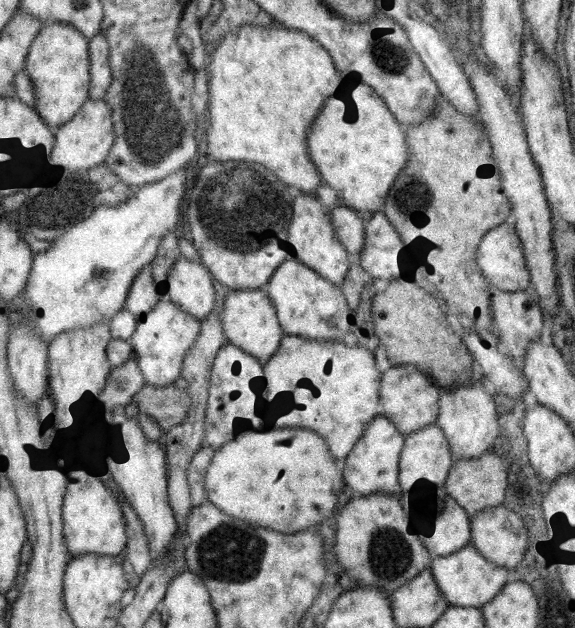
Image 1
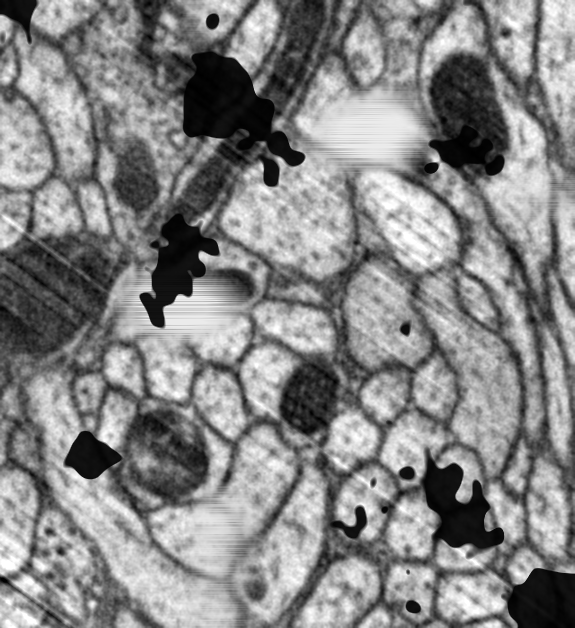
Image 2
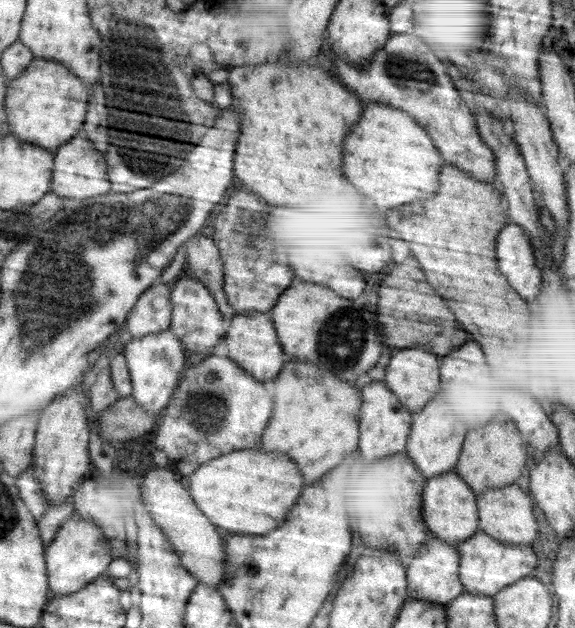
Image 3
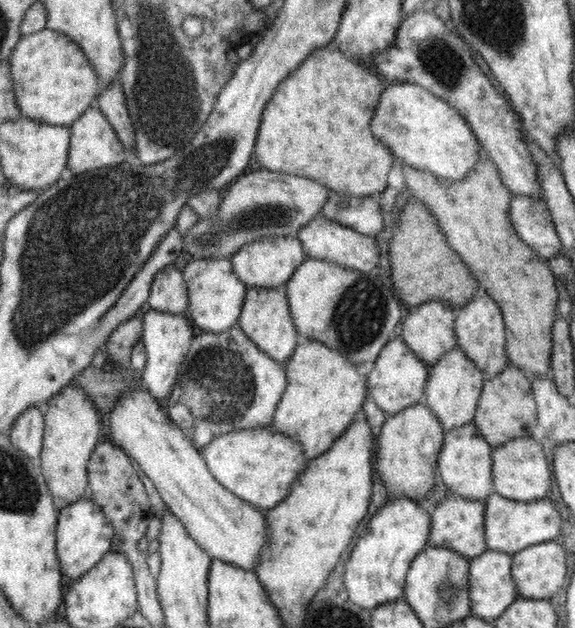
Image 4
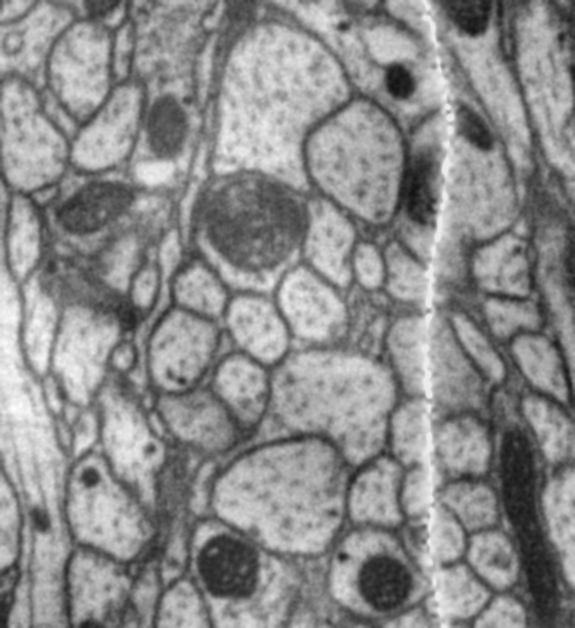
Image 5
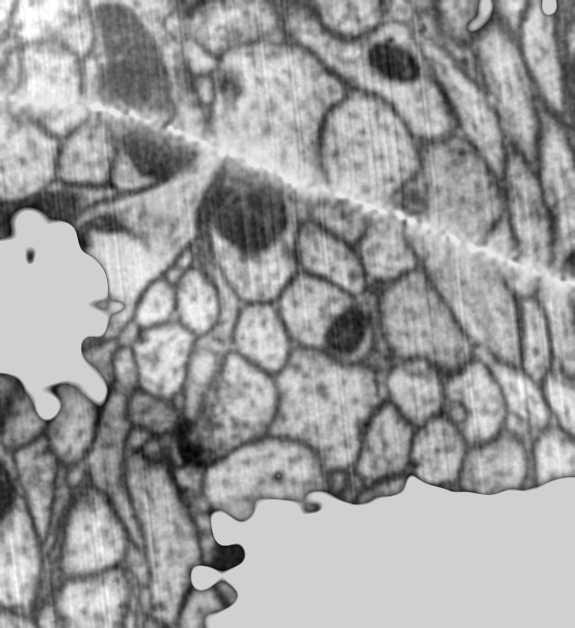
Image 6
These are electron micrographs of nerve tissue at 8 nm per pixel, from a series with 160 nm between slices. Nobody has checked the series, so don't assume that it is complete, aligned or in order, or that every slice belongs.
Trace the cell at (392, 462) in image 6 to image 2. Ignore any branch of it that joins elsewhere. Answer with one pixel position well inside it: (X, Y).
(351, 439)

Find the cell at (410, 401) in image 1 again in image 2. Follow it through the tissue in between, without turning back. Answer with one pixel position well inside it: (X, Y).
(386, 395)

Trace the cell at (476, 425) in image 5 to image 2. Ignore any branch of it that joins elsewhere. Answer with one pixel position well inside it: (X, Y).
(434, 388)

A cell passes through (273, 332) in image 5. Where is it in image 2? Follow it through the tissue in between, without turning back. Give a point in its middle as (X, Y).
(215, 393)

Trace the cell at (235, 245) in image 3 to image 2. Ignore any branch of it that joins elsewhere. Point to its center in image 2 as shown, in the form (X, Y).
(221, 339)

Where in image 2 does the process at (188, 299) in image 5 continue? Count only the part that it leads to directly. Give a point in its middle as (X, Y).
(169, 367)

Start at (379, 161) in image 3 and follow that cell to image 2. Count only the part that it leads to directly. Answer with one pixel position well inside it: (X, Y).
(421, 232)

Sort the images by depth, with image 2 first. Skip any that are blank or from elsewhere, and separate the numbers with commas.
2, 4, 3, 6, 1, 5

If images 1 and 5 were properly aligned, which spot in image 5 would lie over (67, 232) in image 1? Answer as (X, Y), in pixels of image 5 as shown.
(80, 243)

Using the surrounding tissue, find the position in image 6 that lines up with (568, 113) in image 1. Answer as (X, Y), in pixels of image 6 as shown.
(562, 111)

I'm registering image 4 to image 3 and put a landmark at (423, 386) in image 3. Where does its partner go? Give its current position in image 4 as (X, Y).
(437, 351)

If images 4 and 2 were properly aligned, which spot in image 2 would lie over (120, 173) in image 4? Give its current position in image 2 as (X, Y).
(79, 232)

